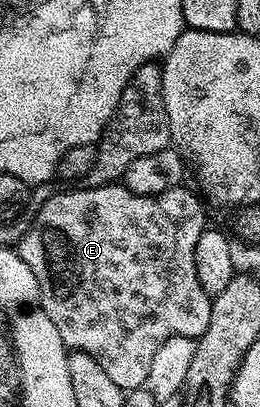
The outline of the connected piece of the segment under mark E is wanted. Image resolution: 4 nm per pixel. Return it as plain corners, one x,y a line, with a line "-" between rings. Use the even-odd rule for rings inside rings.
120,182
93,188
81,186
69,188
72,188
69,192
59,190
54,194
54,198
42,206
42,210
34,218
30,230
26,230
26,234
19,242
20,257
22,262
26,262
30,266
30,270
38,282
40,305
50,318
50,322
54,322
54,326
58,326
58,334
62,334
65,348
74,352
90,354
90,358
94,358
94,362
98,362
98,366
102,366
102,370
106,370
106,375
119,388
131,390
145,387
150,374
150,361
154,358
154,353
158,351
158,346
162,346
162,342
166,342
166,338
181,336
196,340
206,330
206,325
210,323
212,297
206,290
202,290
202,282
198,282
198,266
194,266
194,246
198,246
198,238
204,233
206,227
206,221
204,221
205,201
199,195
196,197
188,189
188,186
166,190
162,194
153,196
134,194

